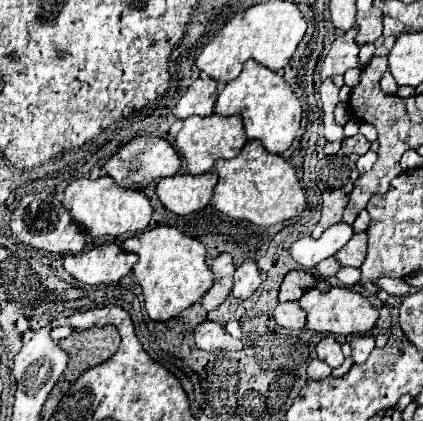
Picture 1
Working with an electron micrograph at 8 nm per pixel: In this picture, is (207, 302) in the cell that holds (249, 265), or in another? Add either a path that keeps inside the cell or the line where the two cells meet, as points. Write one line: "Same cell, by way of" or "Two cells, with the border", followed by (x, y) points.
Two cells, with the border (231, 293), (234, 283), (233, 277), (236, 266)

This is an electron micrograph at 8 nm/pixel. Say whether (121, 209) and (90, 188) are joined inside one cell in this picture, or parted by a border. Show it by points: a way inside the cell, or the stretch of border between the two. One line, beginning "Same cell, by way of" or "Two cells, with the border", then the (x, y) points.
Same cell, by way of (102, 208)

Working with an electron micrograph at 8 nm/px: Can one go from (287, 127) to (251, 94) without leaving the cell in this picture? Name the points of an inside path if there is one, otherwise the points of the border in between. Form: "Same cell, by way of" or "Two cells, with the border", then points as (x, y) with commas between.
Same cell, by way of (268, 100)

